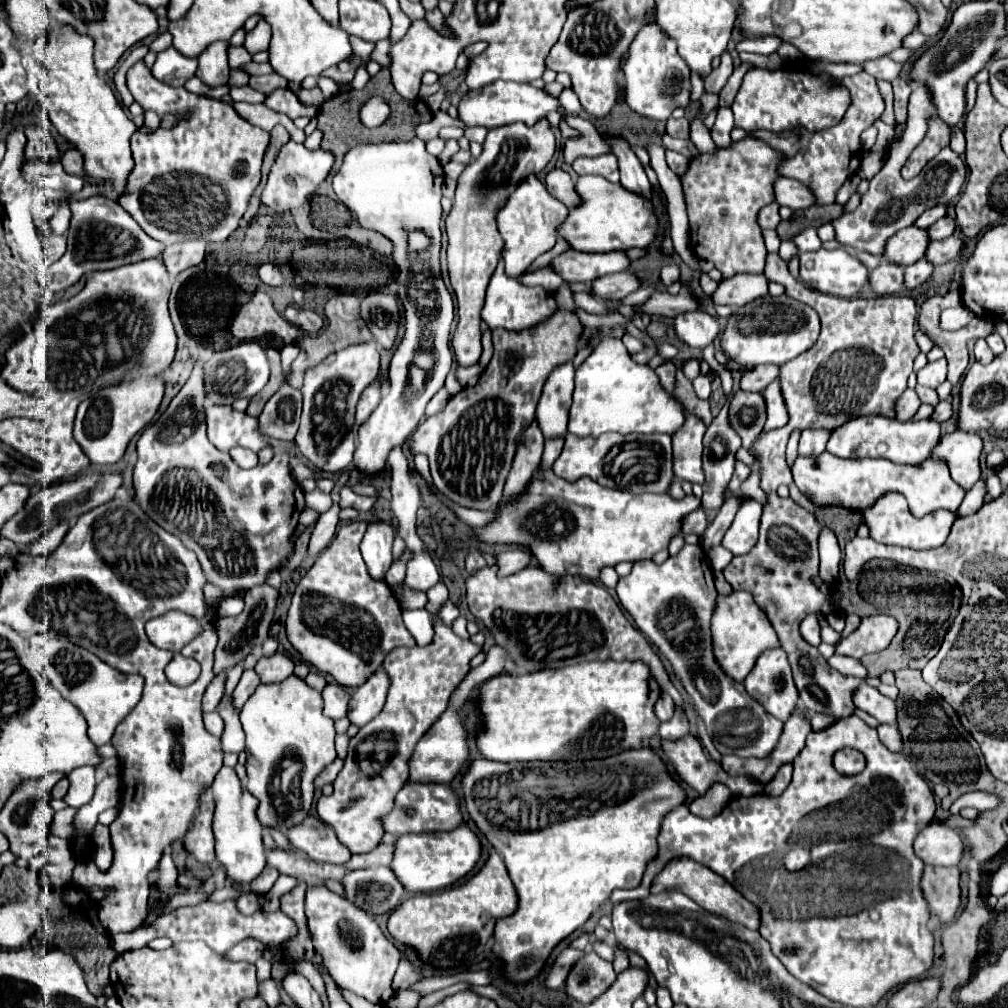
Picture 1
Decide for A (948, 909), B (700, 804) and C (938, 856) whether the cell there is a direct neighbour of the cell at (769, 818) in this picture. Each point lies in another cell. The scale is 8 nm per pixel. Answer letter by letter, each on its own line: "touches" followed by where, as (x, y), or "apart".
A: touches (923, 893)
B: touches (725, 804)
C: touches (913, 842)

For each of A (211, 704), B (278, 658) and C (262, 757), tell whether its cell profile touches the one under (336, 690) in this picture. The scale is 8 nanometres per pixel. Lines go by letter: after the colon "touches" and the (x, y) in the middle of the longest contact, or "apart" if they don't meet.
A: apart
B: apart
C: touches (323, 708)

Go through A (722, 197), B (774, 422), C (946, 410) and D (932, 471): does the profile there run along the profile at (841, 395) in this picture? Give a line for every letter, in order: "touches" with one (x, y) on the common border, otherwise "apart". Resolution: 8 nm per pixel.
A: touches (765, 263)
B: touches (785, 410)
C: apart
D: touches (791, 474)

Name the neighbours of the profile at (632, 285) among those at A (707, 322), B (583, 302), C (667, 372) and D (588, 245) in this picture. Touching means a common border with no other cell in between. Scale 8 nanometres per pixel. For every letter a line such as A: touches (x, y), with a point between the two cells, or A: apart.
A: apart
B: touches (597, 297)
C: apart
D: apart

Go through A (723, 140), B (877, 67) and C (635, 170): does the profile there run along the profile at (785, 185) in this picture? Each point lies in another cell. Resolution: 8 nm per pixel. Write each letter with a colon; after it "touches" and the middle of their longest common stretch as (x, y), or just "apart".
A: apart
B: apart
C: apart

